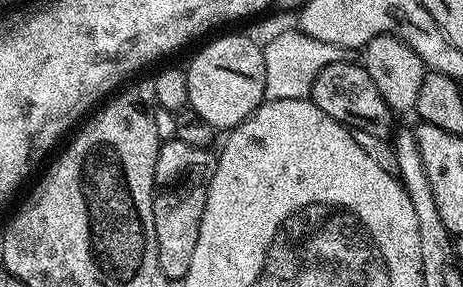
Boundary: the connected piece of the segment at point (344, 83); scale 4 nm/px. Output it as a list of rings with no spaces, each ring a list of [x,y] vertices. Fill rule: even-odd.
[[[339,61],[332,65],[324,65],[324,69],[316,73],[309,98],[317,107],[324,109],[328,117],[332,117],[343,126],[349,129],[364,129],[367,133],[376,133],[376,137],[381,139],[387,138],[391,134],[392,110],[385,103],[375,81],[372,81],[372,77],[368,75],[363,64],[358,61],[356,63],[346,62]]]

